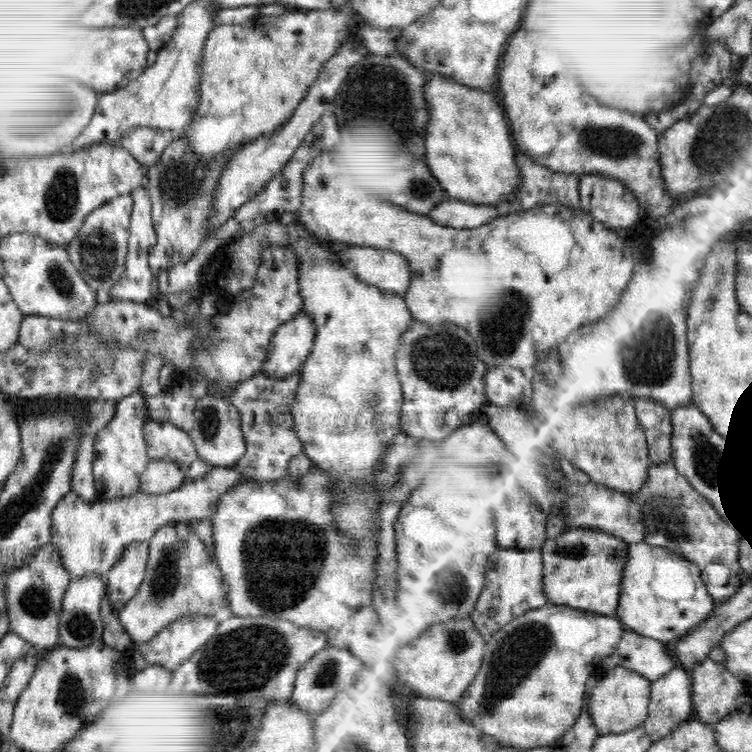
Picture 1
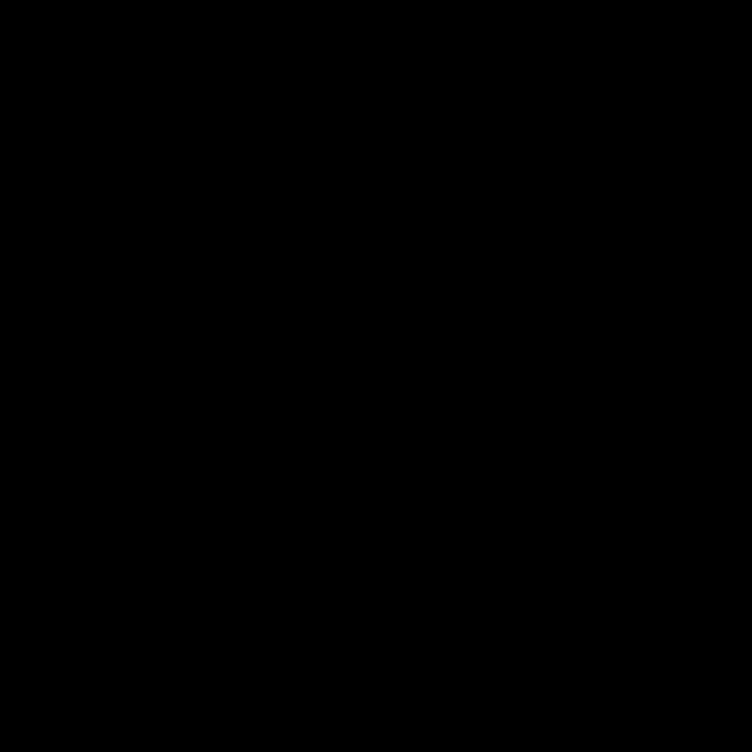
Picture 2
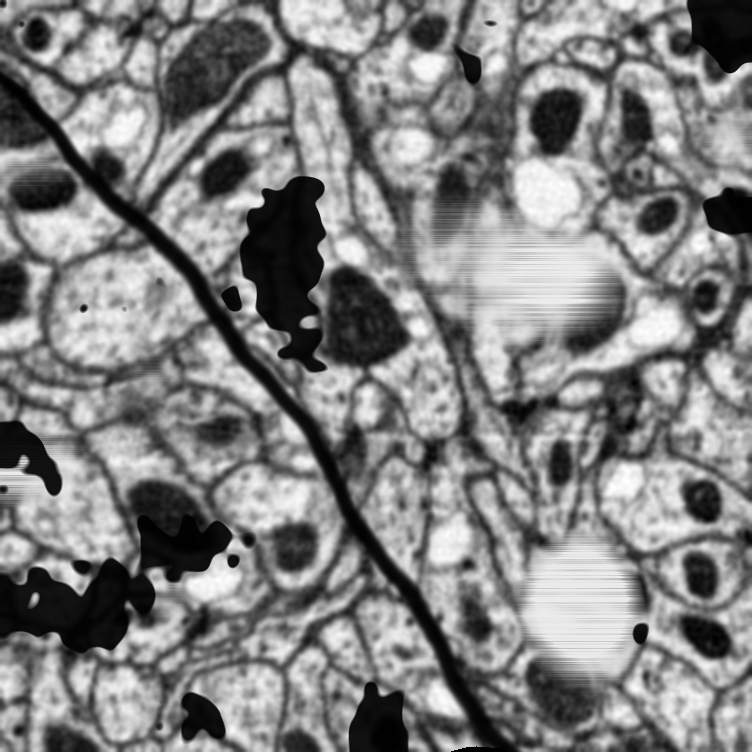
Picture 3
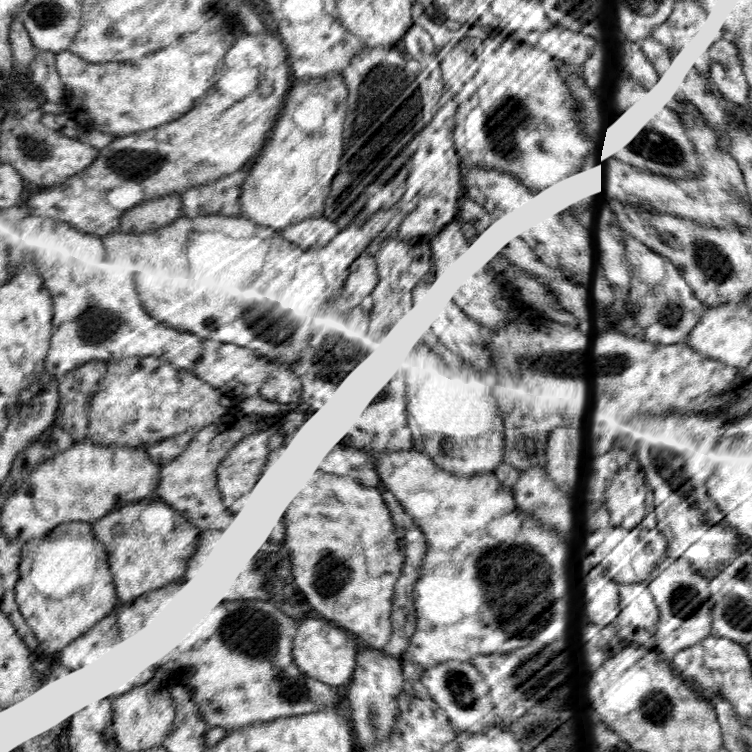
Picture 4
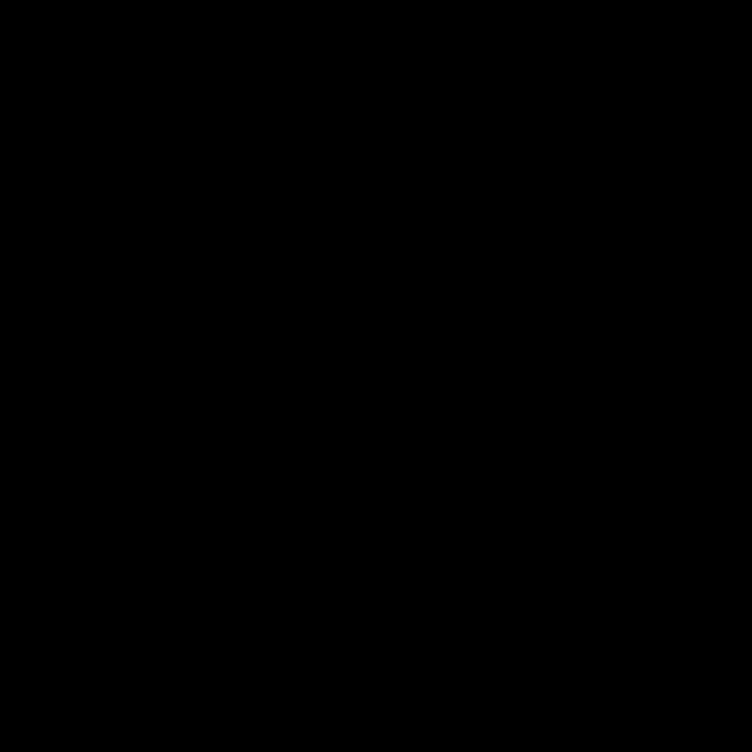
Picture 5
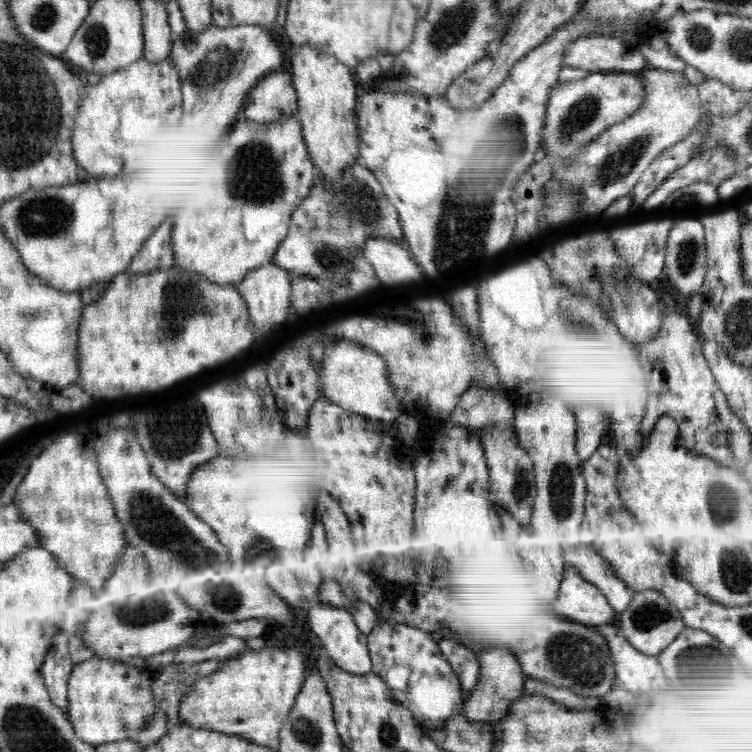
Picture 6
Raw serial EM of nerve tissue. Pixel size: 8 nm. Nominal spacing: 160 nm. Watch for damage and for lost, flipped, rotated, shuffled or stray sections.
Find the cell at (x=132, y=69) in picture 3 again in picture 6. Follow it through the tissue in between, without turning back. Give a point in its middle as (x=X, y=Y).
(x=157, y=29)

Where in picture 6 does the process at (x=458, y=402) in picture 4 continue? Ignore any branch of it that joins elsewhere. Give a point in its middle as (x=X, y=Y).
(x=357, y=380)

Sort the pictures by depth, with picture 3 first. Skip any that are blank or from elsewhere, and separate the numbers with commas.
3, 6, 4, 1

